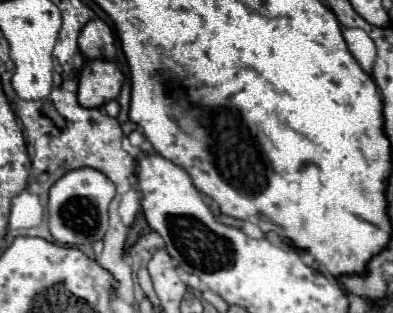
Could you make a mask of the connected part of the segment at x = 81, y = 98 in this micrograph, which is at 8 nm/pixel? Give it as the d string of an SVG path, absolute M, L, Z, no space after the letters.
M90 60L80 74L78 102L84 108L102 108L106 102L118 98L122 80L124 76L114 62Z

